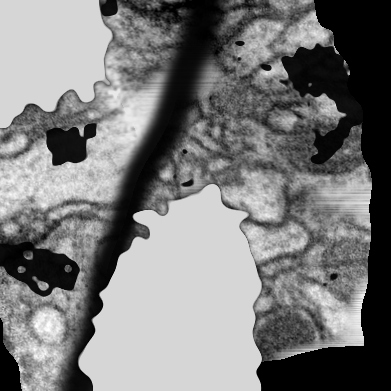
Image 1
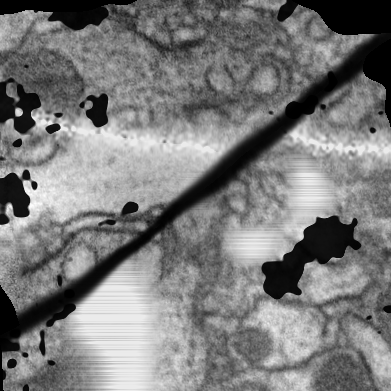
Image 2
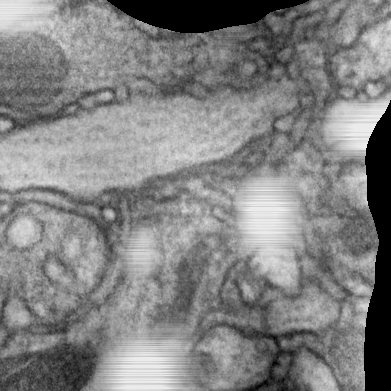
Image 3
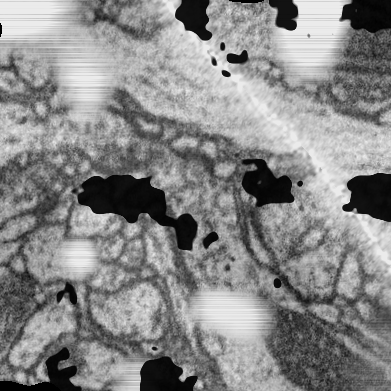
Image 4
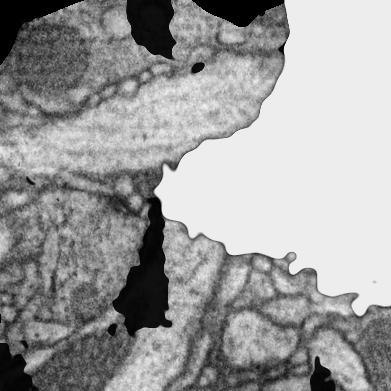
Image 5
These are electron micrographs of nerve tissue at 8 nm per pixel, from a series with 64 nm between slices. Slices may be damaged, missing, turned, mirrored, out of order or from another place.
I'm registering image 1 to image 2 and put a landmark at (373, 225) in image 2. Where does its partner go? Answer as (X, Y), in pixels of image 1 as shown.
(311, 182)

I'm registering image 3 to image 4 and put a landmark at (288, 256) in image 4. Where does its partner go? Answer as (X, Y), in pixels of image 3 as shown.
(77, 289)

